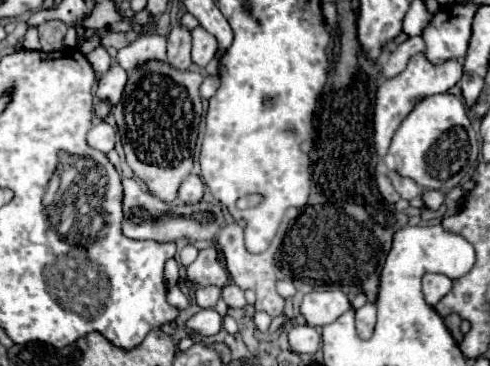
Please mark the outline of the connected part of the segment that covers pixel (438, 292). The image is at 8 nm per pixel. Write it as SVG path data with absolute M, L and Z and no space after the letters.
M428 273L422 279L422 291L426 297L428 305L436 305L448 291L452 289L452 279L448 279L446 275L440 273Z

